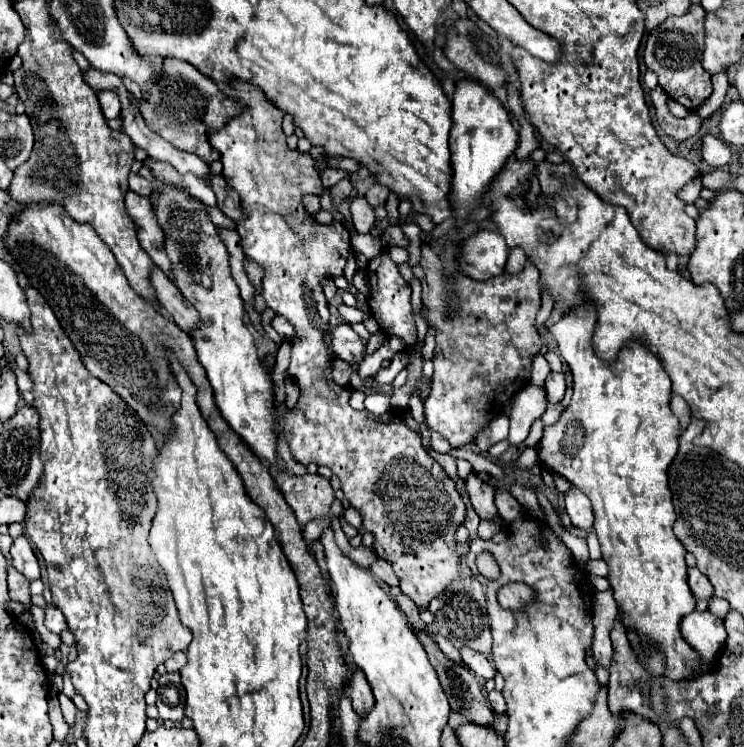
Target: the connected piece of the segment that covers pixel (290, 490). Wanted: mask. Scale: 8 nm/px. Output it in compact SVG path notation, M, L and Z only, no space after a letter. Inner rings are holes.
M284 471L274 476L286 502L294 510L300 526L306 526L312 518L320 518L330 510L335 492L330 480L318 473L306 476L288 476ZM314 491L316 498L314 498Z

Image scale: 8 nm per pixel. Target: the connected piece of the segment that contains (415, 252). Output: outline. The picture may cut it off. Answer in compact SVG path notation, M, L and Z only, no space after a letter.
M405 223L404 225L401 226L401 229L402 229L404 235L406 236L406 238L409 240L409 245L406 247L406 249L409 252L408 264L411 267L414 267L418 264L418 262L421 258L421 254L420 254L421 229L415 223Z

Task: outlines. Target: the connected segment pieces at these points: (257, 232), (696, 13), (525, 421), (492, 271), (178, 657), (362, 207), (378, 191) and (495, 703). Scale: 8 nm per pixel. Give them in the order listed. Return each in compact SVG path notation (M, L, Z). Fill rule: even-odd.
M232 82L234 98L246 104L246 112L226 124L226 128L210 132L210 144L220 152L220 160L224 164L222 176L226 182L240 194L242 206L248 212L248 218L238 224L240 242L244 254L264 266L264 280L262 280L262 294L276 314L282 314L294 324L292 336L292 362L290 362L290 376L296 378L300 388L300 398L294 408L287 408L285 404L274 405L276 410L276 426L286 430L286 440L290 446L290 456L300 464L318 464L332 470L336 478L340 478L340 488L350 504L362 514L362 522L368 532L374 532L374 552L378 558L392 564L402 594L410 596L418 610L426 610L430 600L442 594L450 582L460 576L460 556L456 552L454 532L464 522L466 506L454 486L454 482L446 476L444 468L436 464L424 450L420 436L404 426L400 420L400 412L388 412L390 424L384 422L382 416L374 416L370 412L356 412L350 404L350 392L332 380L332 364L330 364L330 350L326 342L326 328L318 324L329 324L328 301L322 294L320 280L324 276L342 276L346 256L350 250L350 234L340 222L318 224L312 216L302 210L300 198L304 194L320 196L324 186L320 182L320 174L314 168L310 154L300 154L298 150L290 150L286 146L286 134L282 132L282 112L266 100L260 88L246 84L246 82Z
M692 4L684 16L668 18L664 24L654 28L648 34L644 48L644 64L658 74L660 88L690 112L698 110L712 94L710 74L704 72L700 64L704 52L704 14L706 12L700 4Z
M530 384L512 400L510 410L510 444L522 444L530 432L532 422L540 420L546 412L546 394L540 386Z
M492 230L476 232L464 240L464 252L460 252L460 272L464 272L472 280L488 280L504 272L506 260L508 260L508 246L502 234Z
M176 652L172 658L168 658L168 660L164 662L166 672L178 672L178 670L184 668L184 664L186 664L186 654L184 654L184 652Z
M356 196L350 210L352 210L352 216L354 216L356 230L358 232L370 232L372 226L374 226L374 210L366 204L366 200Z
M372 184L370 186L370 190L366 192L366 200L368 200L368 204L372 206L372 208L376 208L378 204L384 204L386 200L388 200L388 194L390 194L390 190L386 188L386 186L380 186L380 184Z
M496 690L488 692L488 702L490 702L490 706L492 706L492 710L496 714L504 714L506 712L506 702L504 702L504 698L502 698L500 692L496 692Z

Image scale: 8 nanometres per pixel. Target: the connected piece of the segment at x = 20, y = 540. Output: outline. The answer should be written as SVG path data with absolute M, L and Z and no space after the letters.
M18 536L12 546L10 546L10 554L14 560L14 568L18 572L22 572L28 580L34 580L40 576L40 568L38 568L38 560L34 556L34 550L28 542L26 536Z

